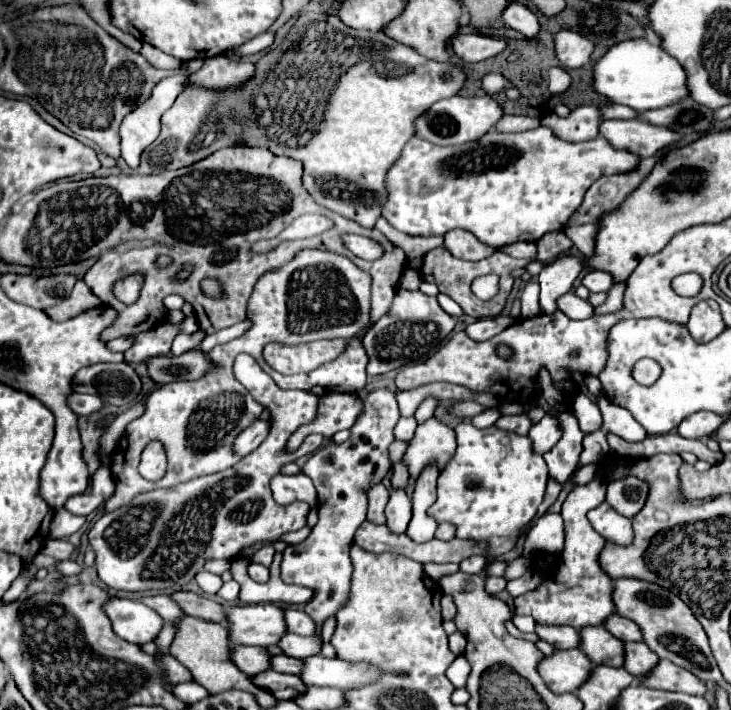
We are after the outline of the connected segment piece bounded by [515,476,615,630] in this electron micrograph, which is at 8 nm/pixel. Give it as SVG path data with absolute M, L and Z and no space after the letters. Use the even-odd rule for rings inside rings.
M601 476L585 486L575 486L571 490L561 510L561 516L565 520L565 548L561 554L563 566L559 566L553 578L545 578L539 588L517 596L515 614L533 616L541 624L567 624L579 630L583 626L599 626L607 616L615 612L611 598L613 580L599 568L597 562L597 556L605 546L605 538L599 536L587 520L587 512L605 500L605 490L607 480Z

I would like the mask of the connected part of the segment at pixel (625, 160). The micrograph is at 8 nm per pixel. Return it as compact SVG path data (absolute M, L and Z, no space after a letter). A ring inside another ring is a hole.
M545 126L519 134L501 134L493 130L481 140L461 146L433 146L413 136L385 176L387 202L381 216L393 228L409 236L443 236L453 228L461 228L497 250L515 242L537 242L543 234L563 228L567 218L581 204L585 190L599 180L601 174L627 172L633 170L637 162L639 158L635 154L615 150L607 140L595 138L571 144L555 138Z

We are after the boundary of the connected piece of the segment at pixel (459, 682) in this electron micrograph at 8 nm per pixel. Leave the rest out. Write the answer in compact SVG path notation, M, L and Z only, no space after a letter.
M457 656L451 668L447 670L447 678L453 682L455 688L463 688L467 682L467 676L469 676L469 662L463 656Z

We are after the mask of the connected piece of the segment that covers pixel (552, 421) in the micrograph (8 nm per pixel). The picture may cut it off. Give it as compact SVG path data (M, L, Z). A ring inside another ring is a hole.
M545 414L541 422L533 424L529 438L533 440L533 448L539 454L545 454L549 448L553 448L557 444L557 438L561 438L561 424L557 416Z

